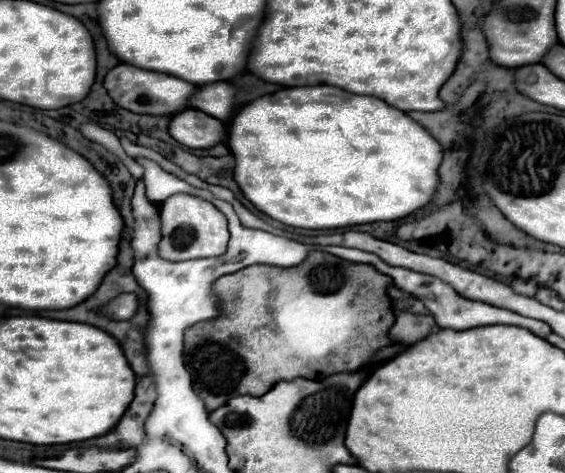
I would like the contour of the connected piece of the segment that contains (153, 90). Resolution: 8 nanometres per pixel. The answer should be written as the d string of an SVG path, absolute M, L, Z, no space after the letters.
M130 64L114 66L104 78L104 88L120 108L136 114L154 114L154 116L174 116L176 112L182 112L188 106L188 96L192 96L192 92L196 90L194 84L180 80L176 76L142 70Z

